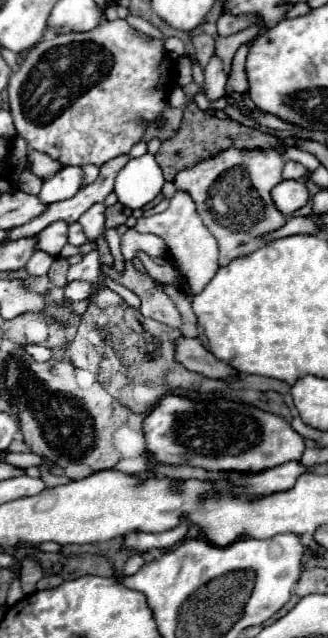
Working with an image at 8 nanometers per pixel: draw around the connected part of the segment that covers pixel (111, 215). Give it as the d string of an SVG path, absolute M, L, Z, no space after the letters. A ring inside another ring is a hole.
M115 203L113 207L107 207L107 211L105 211L107 227L119 227L119 225L123 225L129 215L131 215L131 209L123 207L121 203Z

